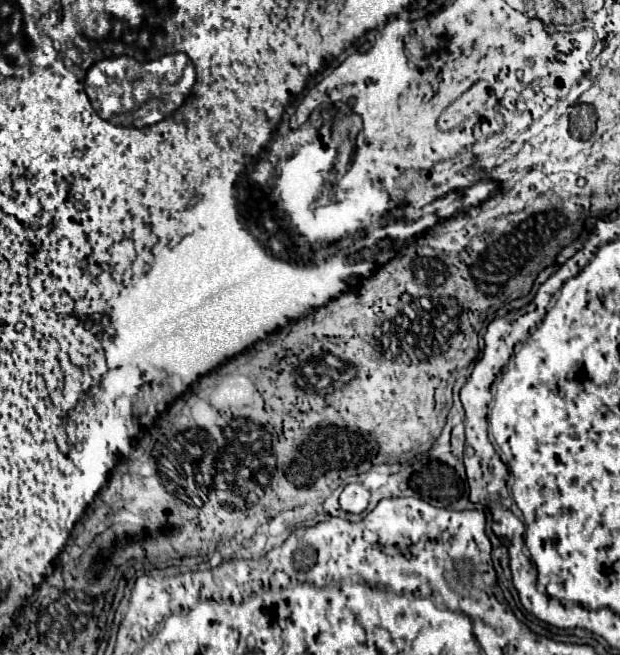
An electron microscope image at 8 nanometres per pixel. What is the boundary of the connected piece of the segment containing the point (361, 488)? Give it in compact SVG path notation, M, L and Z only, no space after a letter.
M363 483L347 485L339 495L339 505L347 513L361 515L369 505L369 489Z

